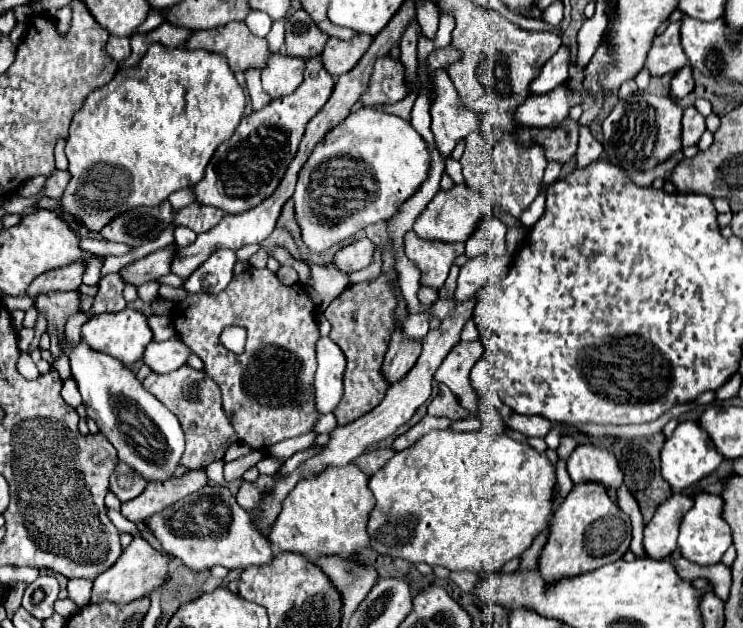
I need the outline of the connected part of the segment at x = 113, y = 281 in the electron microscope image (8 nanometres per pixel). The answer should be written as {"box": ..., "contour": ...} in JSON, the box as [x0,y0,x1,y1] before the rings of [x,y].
{"box":[92,274,126,314],"contour":[[[108,274],[100,280],[100,292],[96,294],[94,306],[92,306],[92,314],[102,314],[102,312],[120,312],[126,308],[126,300],[122,296],[124,290],[124,280],[122,276],[116,274]]]}

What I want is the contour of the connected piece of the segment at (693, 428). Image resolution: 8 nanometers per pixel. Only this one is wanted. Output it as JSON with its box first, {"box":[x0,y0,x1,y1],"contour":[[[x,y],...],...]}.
{"box":[660,422,724,490],"contour":[[[680,422],[676,426],[672,438],[666,440],[660,456],[662,456],[662,476],[674,490],[690,488],[698,480],[716,472],[716,468],[724,460],[724,456],[714,448],[710,436],[698,426],[698,422]]]}

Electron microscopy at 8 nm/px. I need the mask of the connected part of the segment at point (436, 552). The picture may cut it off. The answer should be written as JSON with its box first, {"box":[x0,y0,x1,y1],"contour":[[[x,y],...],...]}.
{"box":[368,430,556,576],"contour":[[[432,430],[370,476],[368,488],[376,498],[376,506],[368,518],[370,548],[412,564],[426,562],[430,566],[468,570],[480,576],[500,572],[508,560],[518,558],[532,544],[534,536],[546,528],[552,512],[554,484],[556,474],[548,458],[510,436],[496,436],[484,430]]]}

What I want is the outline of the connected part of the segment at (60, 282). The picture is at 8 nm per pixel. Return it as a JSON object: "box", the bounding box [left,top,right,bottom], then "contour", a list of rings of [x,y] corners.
{"box":[26,262,84,298],"contour":[[[80,262],[68,264],[64,268],[58,270],[50,270],[40,274],[26,290],[26,294],[30,298],[36,298],[38,294],[46,294],[46,292],[60,292],[60,290],[78,290],[80,280],[82,280],[82,272],[84,266]]]}

